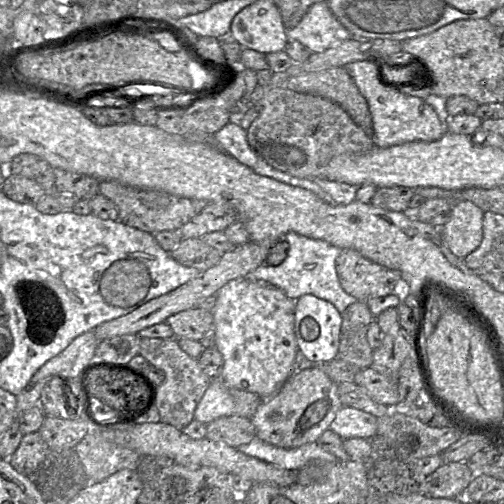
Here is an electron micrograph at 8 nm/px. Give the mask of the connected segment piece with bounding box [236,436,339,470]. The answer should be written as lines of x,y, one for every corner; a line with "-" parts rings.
255,436
250,443
241,445
236,449
248,456
287,470
299,470
311,460
339,461
333,454
321,448
317,442
285,449
265,443

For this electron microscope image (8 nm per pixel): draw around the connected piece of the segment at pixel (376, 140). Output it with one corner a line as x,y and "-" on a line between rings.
357,61
347,64
345,68
368,104
373,124
372,141
376,148
389,148
410,142
434,142
447,133
445,125
439,121
430,105
420,98
403,93
399,88
412,84
410,79
417,78
419,73
403,70
406,82
392,85
385,82
380,61

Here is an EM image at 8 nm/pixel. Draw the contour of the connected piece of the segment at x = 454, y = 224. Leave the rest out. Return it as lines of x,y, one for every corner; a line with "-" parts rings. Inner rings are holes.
456,202
450,211
450,220
440,230
449,251
463,260
475,251
483,238
483,215
473,203

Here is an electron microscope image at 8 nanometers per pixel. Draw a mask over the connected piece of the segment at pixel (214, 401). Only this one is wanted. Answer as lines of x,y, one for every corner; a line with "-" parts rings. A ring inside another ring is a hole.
211,379
208,388
197,404
194,420
208,424
218,418
234,414
235,404
229,387
221,379

